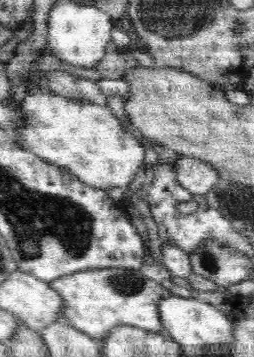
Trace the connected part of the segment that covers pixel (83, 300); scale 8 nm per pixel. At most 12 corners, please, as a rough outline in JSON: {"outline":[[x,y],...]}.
{"outline":[[140,269],[80,271],[48,284],[61,319],[93,338],[161,333],[172,294]]}

